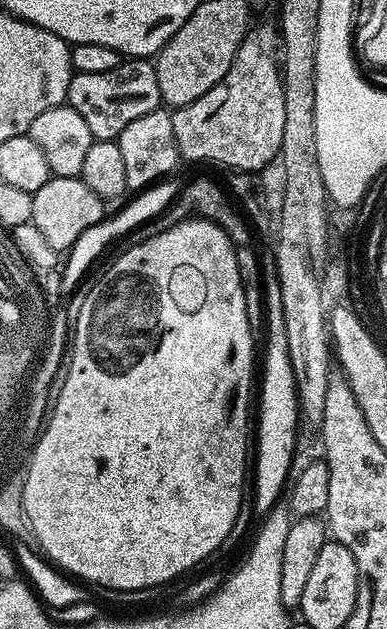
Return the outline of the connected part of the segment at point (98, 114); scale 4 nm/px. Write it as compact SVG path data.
M133 58L131 60L121 61L118 68L110 68L110 72L86 72L85 74L73 73L70 80L70 88L68 89L67 105L74 108L74 112L78 112L78 116L82 116L82 120L86 120L86 124L90 127L93 139L96 140L116 140L119 139L122 128L126 128L126 124L130 124L130 120L138 120L138 116L146 116L146 112L154 112L161 109L162 103L160 93L158 92L158 76L156 75L156 67L149 59Z

